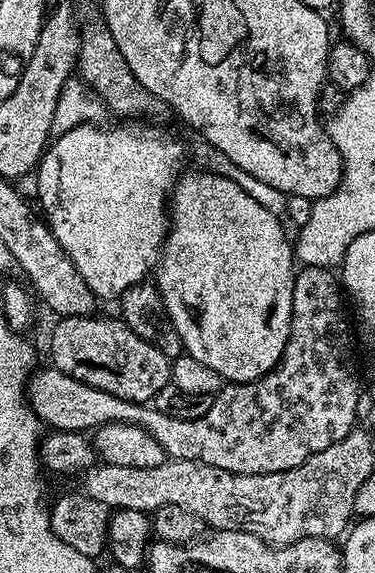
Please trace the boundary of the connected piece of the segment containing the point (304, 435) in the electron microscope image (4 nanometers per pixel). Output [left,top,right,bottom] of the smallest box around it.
[24,267,358,474]

